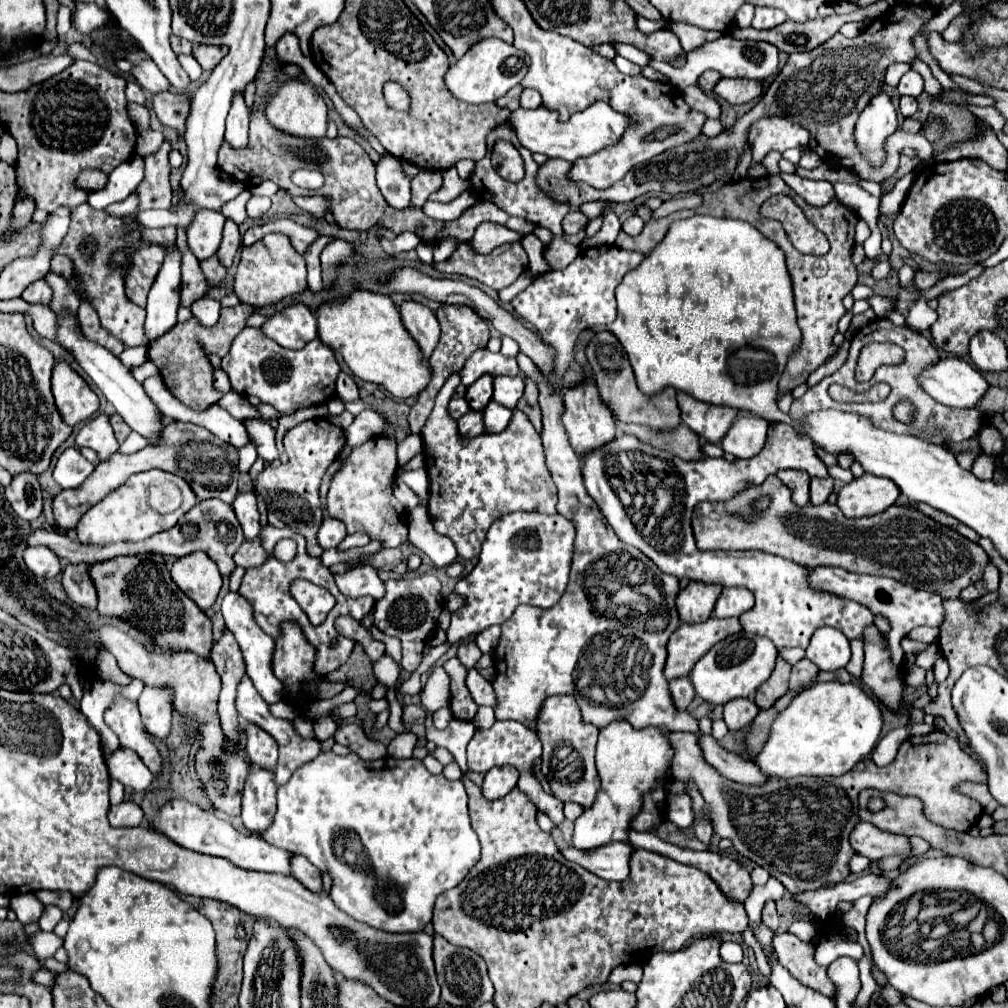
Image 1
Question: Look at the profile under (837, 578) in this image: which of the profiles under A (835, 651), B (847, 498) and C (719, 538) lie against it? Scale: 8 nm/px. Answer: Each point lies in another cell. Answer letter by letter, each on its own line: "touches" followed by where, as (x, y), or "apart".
A: apart
B: apart
C: touches (881, 575)

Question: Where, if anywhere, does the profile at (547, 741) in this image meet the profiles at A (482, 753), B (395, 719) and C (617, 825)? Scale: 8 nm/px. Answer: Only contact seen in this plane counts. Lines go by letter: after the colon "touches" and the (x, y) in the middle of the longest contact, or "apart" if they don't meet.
A: touches (540, 742)
B: apart
C: touches (596, 771)

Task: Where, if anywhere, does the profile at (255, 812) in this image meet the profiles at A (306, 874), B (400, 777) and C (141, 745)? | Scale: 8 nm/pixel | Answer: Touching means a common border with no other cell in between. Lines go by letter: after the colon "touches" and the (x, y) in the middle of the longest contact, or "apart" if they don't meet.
A: apart
B: touches (275, 812)
C: apart

